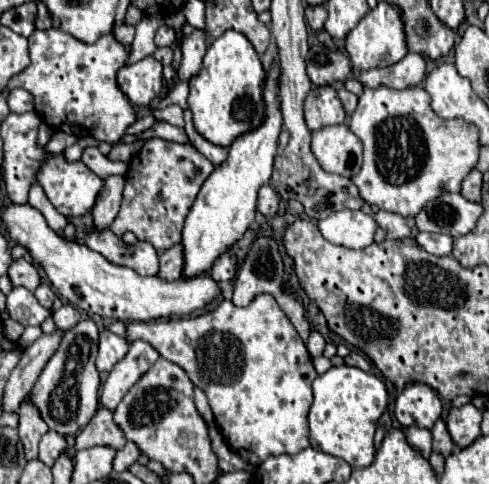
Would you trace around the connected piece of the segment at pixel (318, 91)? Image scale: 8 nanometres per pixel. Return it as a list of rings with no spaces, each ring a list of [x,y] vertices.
[[[313,86],[305,98],[305,120],[309,130],[343,124],[347,114],[333,86]]]

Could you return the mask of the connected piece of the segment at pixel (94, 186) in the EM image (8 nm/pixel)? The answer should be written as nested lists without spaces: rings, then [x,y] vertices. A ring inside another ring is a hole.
[[[35,112],[25,114],[9,114],[1,124],[1,140],[3,140],[3,168],[5,168],[5,190],[11,202],[25,204],[29,188],[35,180],[41,182],[45,188],[47,198],[63,216],[83,216],[89,212],[97,200],[99,190],[103,188],[103,180],[93,174],[83,162],[65,162],[63,154],[45,154],[43,148],[37,144],[37,130],[41,118]]]

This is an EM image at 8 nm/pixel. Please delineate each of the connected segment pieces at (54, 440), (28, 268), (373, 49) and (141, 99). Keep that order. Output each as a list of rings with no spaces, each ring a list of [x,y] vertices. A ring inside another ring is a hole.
[[[47,432],[39,444],[39,460],[51,468],[55,464],[57,456],[67,450],[67,446],[69,444],[67,444],[65,436],[61,436],[57,432]]]
[[[25,258],[13,260],[7,274],[9,274],[13,286],[23,286],[23,288],[27,288],[31,292],[41,284],[41,276],[39,276],[37,268],[31,262],[27,262]]]
[[[379,2],[345,38],[345,50],[351,58],[353,70],[365,72],[369,68],[383,68],[399,62],[407,54],[407,40],[405,40],[405,24],[401,10],[395,4]]]
[[[149,56],[137,64],[123,66],[117,74],[117,82],[133,106],[147,106],[163,88],[161,62]]]

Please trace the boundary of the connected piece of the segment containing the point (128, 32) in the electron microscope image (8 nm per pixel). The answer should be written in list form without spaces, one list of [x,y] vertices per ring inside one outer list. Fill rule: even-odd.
[[[117,18],[117,24],[113,28],[113,36],[117,36],[117,42],[121,42],[125,48],[129,48],[133,42],[133,36],[135,36],[135,28],[127,26],[127,24],[119,24],[119,18]]]

